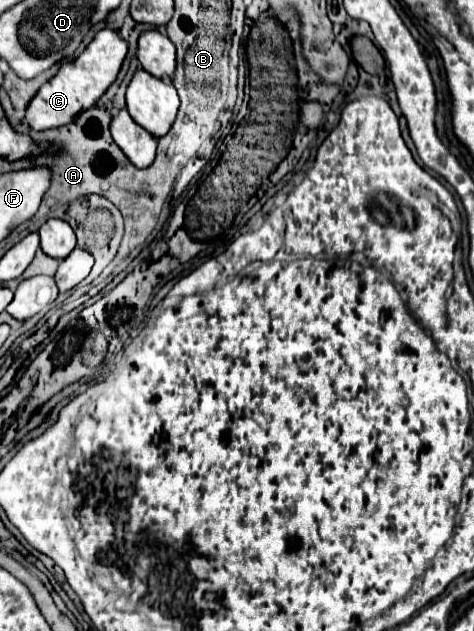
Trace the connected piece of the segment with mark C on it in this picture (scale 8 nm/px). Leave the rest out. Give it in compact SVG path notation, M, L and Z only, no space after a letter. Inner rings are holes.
M108 28L100 30L96 38L90 42L90 46L86 46L86 50L76 60L64 62L56 72L56 76L48 80L32 98L26 110L26 122L30 124L30 128L32 130L60 128L70 120L74 120L74 116L78 116L86 108L92 108L98 102L98 98L108 90L108 86L116 80L120 66L126 58L126 52L128 52L128 42L120 38L116 30Z

